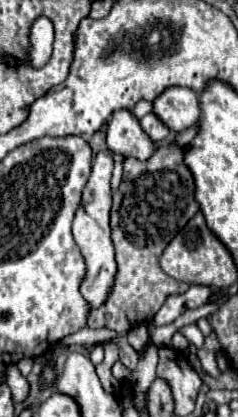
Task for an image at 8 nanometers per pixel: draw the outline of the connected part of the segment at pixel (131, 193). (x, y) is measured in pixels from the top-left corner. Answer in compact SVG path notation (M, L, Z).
M177 145L157 147L147 161L125 159L123 167L123 181L111 207L111 237L119 265L117 281L109 299L89 317L89 327L109 327L119 335L127 335L133 325L149 323L169 295L189 289L189 283L169 277L159 267L159 257L167 243L199 211L195 181L183 163L183 149Z

